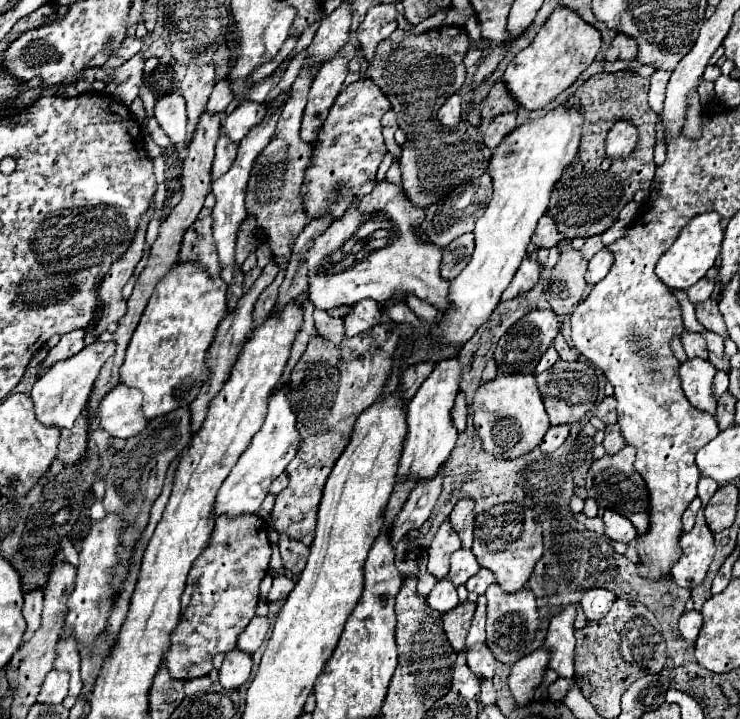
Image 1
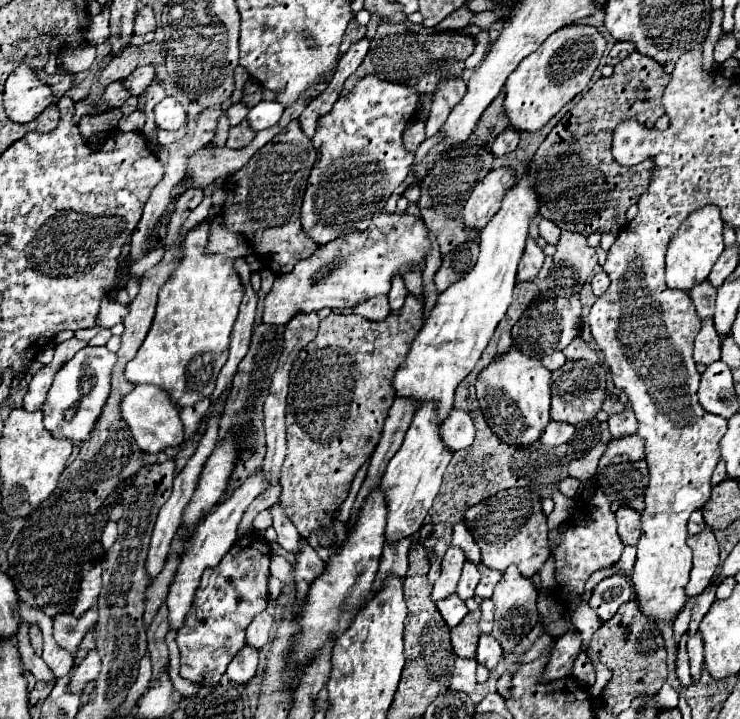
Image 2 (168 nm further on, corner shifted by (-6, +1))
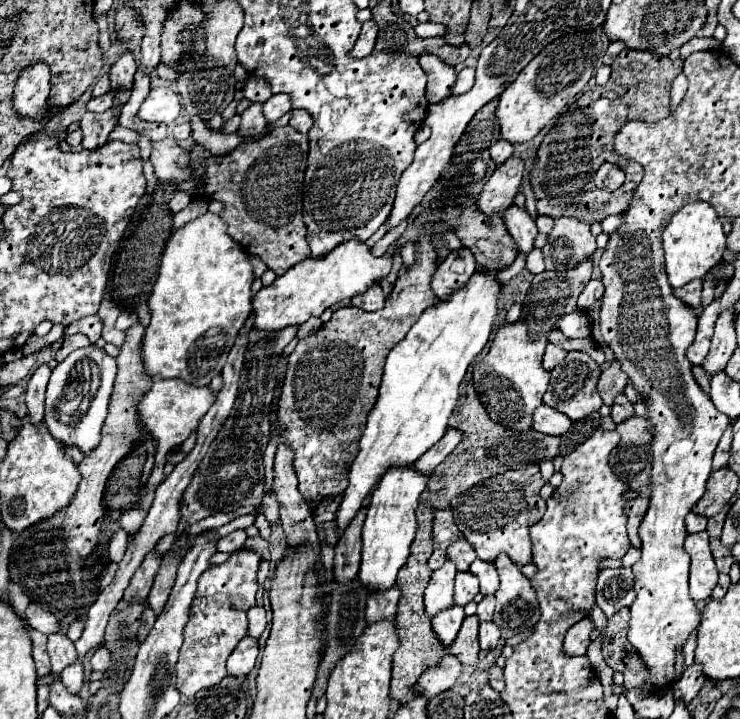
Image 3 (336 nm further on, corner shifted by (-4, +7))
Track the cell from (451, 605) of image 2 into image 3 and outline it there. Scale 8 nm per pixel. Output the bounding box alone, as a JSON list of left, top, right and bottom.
[432,605,464,647]

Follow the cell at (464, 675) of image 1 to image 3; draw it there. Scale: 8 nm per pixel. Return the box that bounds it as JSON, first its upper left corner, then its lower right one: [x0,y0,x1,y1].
[416,653,462,699]

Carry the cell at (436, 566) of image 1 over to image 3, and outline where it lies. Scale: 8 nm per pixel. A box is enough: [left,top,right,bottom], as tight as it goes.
[424,559,456,617]

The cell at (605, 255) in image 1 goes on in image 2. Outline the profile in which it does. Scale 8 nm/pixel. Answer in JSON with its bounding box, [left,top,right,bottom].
[592,271,610,297]

